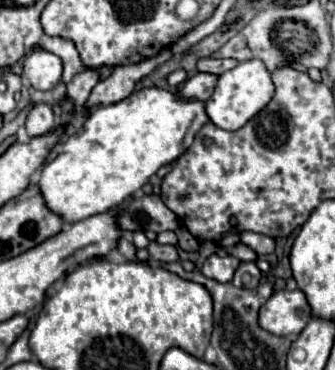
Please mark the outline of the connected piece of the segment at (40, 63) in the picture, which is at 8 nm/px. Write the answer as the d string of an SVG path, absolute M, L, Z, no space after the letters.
M35 49L25 57L23 73L35 89L53 89L61 81L63 61L45 49Z

